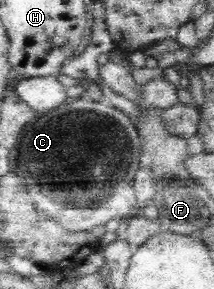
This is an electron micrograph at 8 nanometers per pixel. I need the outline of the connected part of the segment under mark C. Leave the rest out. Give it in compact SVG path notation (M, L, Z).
M83 97L65 100L51 111L45 111L43 117L38 114L23 129L18 144L17 173L25 179L27 191L37 209L45 211L51 219L57 219L69 231L91 229L106 224L110 219L121 219L135 213L134 178L140 169L139 156L143 151L140 140L137 127L118 108Z

